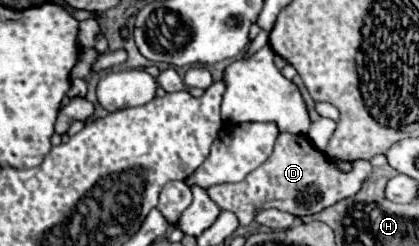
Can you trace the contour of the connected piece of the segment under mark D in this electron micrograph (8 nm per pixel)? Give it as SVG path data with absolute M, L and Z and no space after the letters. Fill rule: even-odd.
M282 132L276 138L274 152L262 164L262 168L256 168L242 182L216 184L212 188L206 188L206 194L218 204L220 210L228 210L236 214L240 226L248 226L254 220L256 212L274 206L278 206L278 210L288 212L296 218L322 212L324 208L354 196L362 188L370 172L372 172L372 164L364 160L356 160L350 172L342 172L328 156L324 156L318 148L314 148L308 136Z

